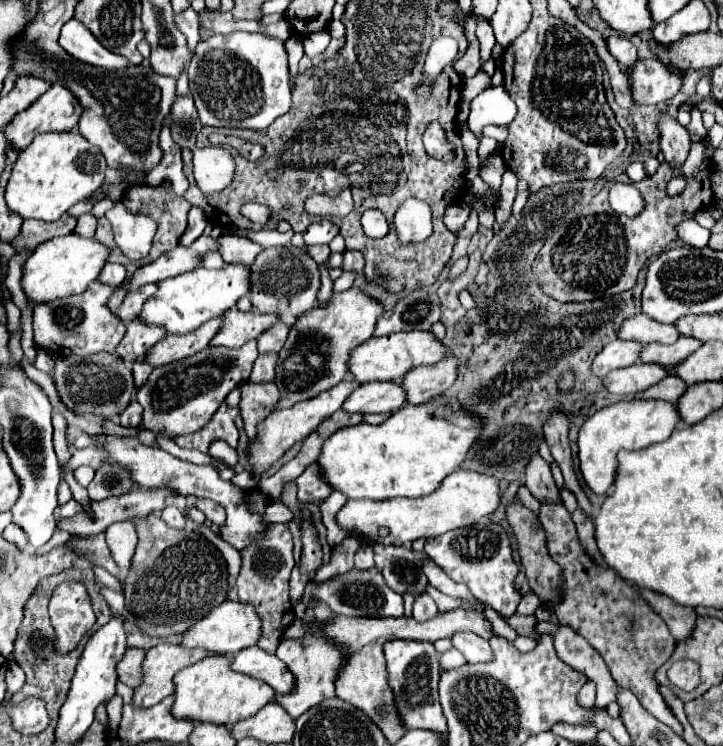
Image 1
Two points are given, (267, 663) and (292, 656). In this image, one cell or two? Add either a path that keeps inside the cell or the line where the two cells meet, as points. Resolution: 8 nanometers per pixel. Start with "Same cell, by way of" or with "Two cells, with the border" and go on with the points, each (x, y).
Two cells, with the border (276, 654), (277, 658), (280, 658), (287, 665), (287, 668), (295, 677), (294, 688), (293, 691), (290, 691), (290, 694), (276, 695)

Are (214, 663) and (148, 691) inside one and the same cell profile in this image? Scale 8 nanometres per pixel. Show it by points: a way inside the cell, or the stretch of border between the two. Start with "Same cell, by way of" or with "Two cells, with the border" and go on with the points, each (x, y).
Two cells, with the border (174, 695), (173, 678), (177, 675), (177, 672), (185, 669), (187, 666), (192, 666), (199, 660), (203, 660), (203, 658), (208, 656), (208, 653)

